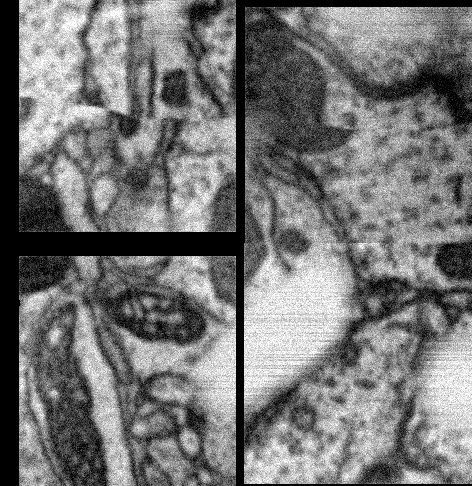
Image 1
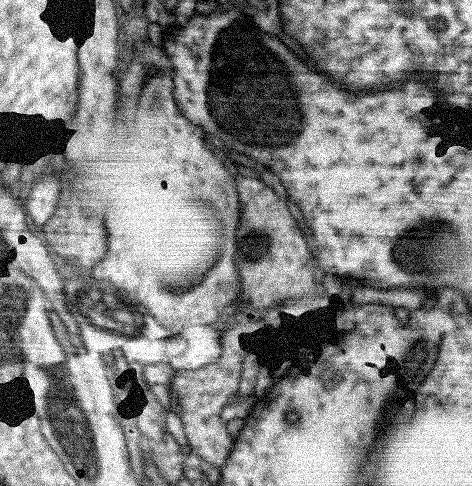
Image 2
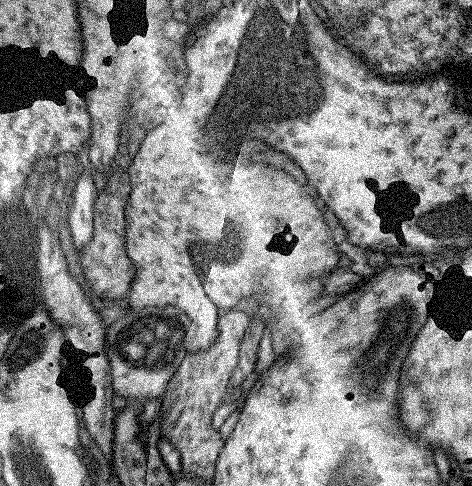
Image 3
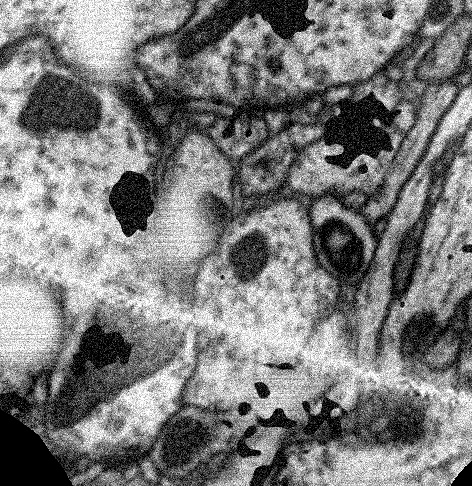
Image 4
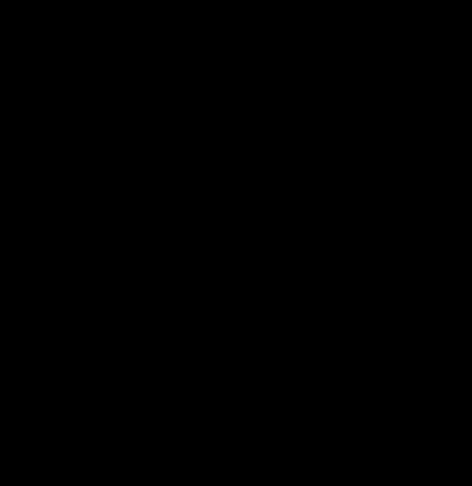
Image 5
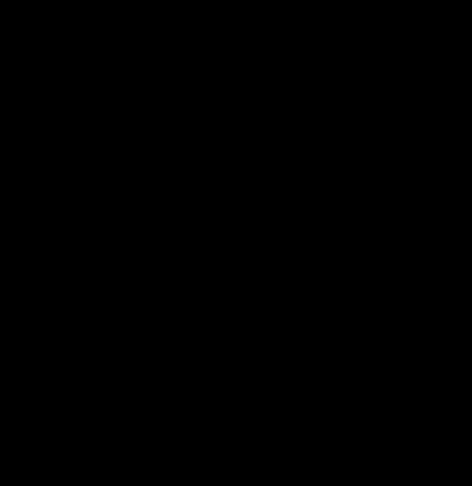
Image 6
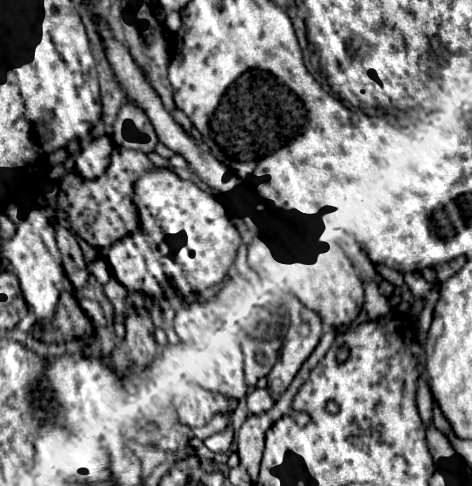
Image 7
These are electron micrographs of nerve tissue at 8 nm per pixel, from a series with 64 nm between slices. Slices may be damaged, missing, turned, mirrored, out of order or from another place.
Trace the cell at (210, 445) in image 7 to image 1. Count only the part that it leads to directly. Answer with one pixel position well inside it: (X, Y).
(190, 440)

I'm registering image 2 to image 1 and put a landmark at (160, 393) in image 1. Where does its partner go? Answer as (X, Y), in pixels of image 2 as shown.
(145, 378)

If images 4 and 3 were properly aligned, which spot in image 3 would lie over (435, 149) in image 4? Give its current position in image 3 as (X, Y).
(114, 483)

